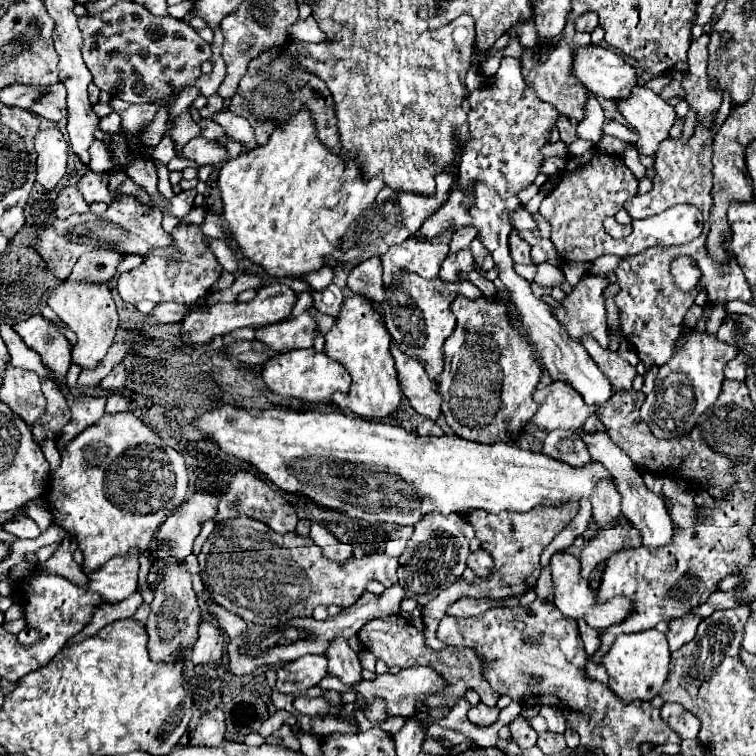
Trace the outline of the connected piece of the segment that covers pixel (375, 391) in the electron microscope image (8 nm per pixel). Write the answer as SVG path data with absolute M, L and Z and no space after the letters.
M348 296L336 316L336 324L324 334L324 338L324 352L338 360L352 376L348 392L336 394L336 404L364 418L386 418L396 412L404 396L396 378L394 358L390 354L390 334L372 304L364 302L364 296Z

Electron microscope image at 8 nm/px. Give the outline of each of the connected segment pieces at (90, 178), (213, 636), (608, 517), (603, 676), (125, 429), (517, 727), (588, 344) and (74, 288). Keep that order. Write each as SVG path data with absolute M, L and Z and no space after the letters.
M86 172L80 182L78 190L82 192L84 200L90 202L112 202L112 196L108 192L108 174L96 174L96 172Z
M204 620L198 628L198 640L194 644L194 652L190 656L190 662L194 666L206 666L206 664L220 664L224 654L224 636L222 632Z
M602 480L602 484L594 488L590 500L594 520L600 528L608 528L620 516L620 494L616 490L616 484L606 484L606 480Z
M588 660L586 662L586 672L588 672L590 678L594 678L594 680L598 680L602 684L608 684L608 674L606 674L606 670L604 670L602 664L596 664L596 662Z
M132 412L104 414L102 420L94 422L90 428L74 436L74 440L66 442L66 446L60 448L60 456L60 466L52 474L46 490L46 502L52 510L54 524L78 536L78 548L84 554L84 572L98 570L112 556L128 554L130 548L148 550L148 544L156 538L160 524L178 504L184 502L188 494L184 458L164 444L156 432L152 432Z
M520 716L516 718L512 724L510 724L510 730L512 730L512 740L518 742L520 748L530 748L536 744L536 738L538 734L532 730L532 726Z
M582 336L582 346L590 354L590 358L598 364L598 368L610 380L614 392L628 392L632 390L632 380L636 376L636 368L632 368L618 352L602 348L592 336Z
M64 280L50 292L48 306L78 336L78 344L72 350L72 362L80 364L82 368L94 368L102 360L110 344L114 342L116 328L118 328L118 312L116 312L116 304L112 300L108 282L96 284L90 280L82 280L82 282Z

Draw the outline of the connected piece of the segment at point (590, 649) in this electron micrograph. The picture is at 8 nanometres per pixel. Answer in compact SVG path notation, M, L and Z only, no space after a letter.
M584 620L578 622L578 630L580 630L580 638L584 642L584 650L588 656L592 656L598 648L600 648L600 632L590 628Z

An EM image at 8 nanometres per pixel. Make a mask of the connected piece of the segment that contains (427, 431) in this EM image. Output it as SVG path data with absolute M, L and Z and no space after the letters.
M424 420L422 424L418 424L414 432L416 432L418 436L442 436L442 434L444 434L442 428L440 428L438 424L434 424L432 420Z

